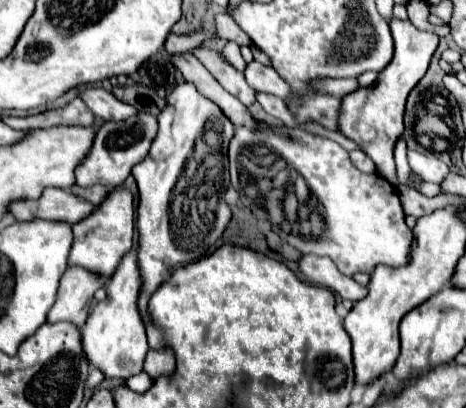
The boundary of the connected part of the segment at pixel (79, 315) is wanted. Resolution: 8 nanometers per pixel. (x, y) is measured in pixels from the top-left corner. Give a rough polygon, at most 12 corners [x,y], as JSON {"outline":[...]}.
{"outline":[[68,268],[60,280],[48,322],[82,328],[100,276]]}

